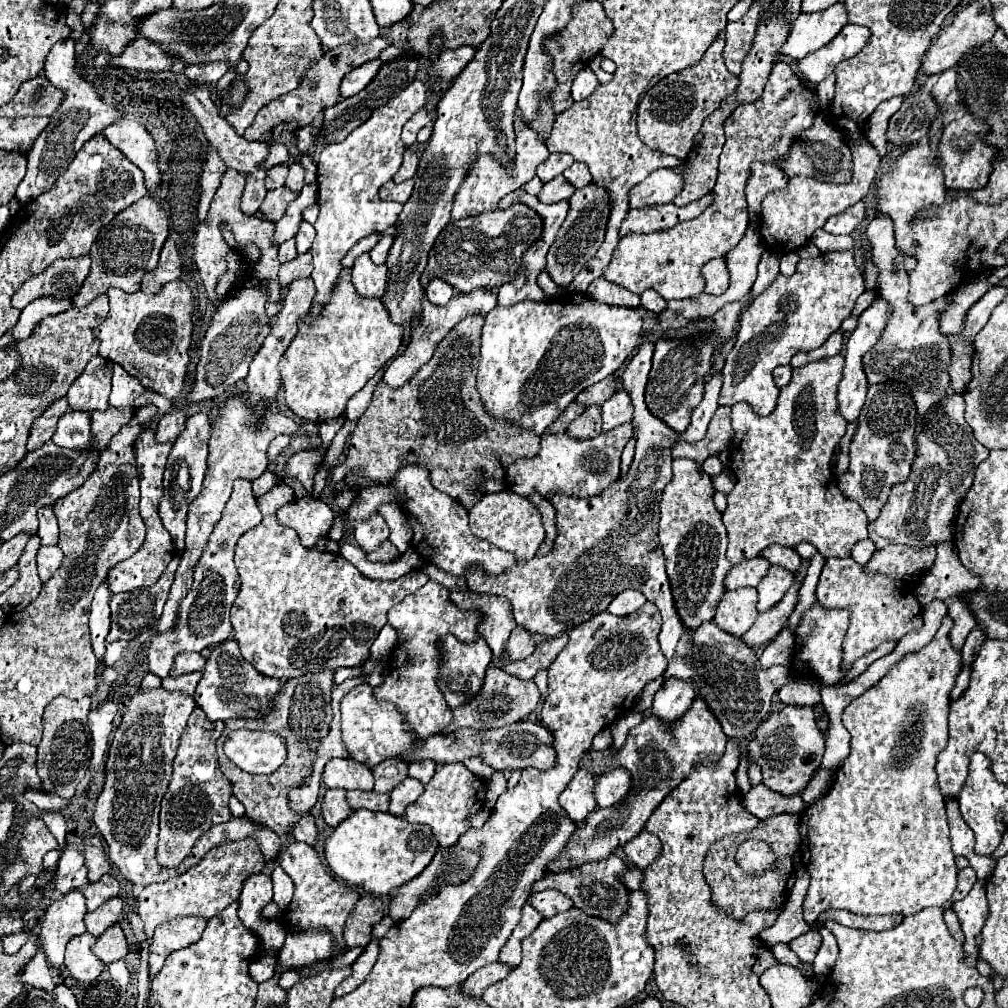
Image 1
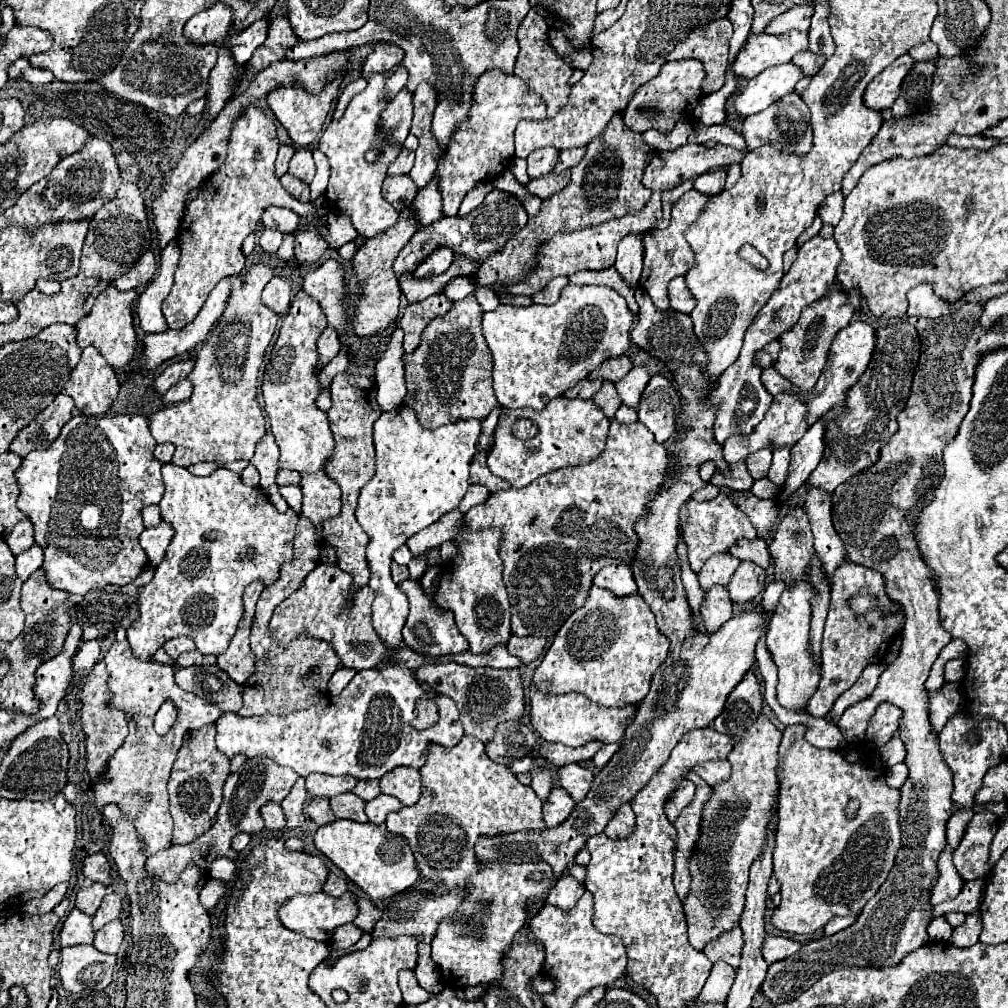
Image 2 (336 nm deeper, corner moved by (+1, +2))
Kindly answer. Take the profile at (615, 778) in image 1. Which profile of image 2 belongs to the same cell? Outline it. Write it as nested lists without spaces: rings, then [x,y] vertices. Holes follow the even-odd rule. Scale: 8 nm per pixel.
[[[570,763],[558,769],[558,781],[560,781],[560,787],[564,787],[576,801],[582,801],[592,787],[594,775],[590,769],[578,763]]]

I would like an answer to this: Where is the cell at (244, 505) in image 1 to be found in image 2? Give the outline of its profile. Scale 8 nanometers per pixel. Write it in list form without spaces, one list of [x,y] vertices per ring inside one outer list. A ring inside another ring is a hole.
[[[166,463],[162,467],[162,479],[166,491],[160,501],[160,513],[162,519],[172,525],[174,537],[166,549],[164,561],[156,567],[154,579],[140,589],[140,617],[128,627],[130,647],[138,659],[148,661],[168,639],[180,635],[192,637],[190,633],[194,633],[194,643],[200,653],[222,655],[228,649],[238,623],[244,619],[244,589],[258,579],[264,585],[274,585],[280,579],[282,567],[294,559],[294,537],[300,515],[294,513],[294,509],[278,513],[262,489],[244,485],[240,475],[224,467],[216,469],[210,477],[198,477],[188,473],[186,467]],[[248,545],[256,549],[256,557],[252,561],[246,559]]]

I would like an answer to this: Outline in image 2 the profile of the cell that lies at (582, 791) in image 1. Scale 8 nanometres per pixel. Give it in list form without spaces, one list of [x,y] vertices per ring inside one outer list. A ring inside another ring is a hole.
[[[554,787],[548,797],[548,803],[542,807],[546,827],[556,827],[562,821],[566,821],[566,817],[574,809],[574,805],[576,805],[576,801],[570,797],[570,793],[564,793],[562,787]]]

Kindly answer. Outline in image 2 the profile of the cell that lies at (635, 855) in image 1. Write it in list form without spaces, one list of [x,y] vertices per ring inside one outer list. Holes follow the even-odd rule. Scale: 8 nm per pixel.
[[[626,803],[626,805],[622,805],[622,807],[616,811],[616,815],[612,817],[612,821],[606,825],[604,833],[606,833],[610,839],[626,839],[626,837],[632,835],[634,827],[636,827],[636,817],[634,817],[632,807]]]

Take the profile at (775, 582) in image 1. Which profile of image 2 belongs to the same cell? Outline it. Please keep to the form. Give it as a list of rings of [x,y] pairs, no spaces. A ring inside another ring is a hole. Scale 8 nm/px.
[[[742,561],[728,585],[728,591],[730,591],[730,599],[738,605],[744,605],[744,603],[752,603],[762,591],[764,591],[764,585],[766,585],[766,569],[762,569],[760,565],[756,563],[748,563],[748,561]]]

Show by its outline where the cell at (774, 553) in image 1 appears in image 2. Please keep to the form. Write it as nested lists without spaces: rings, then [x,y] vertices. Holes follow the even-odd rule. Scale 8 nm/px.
[[[764,539],[736,541],[736,545],[732,545],[730,553],[734,557],[738,557],[740,561],[754,561],[764,569],[770,565],[770,553],[768,553],[768,545]]]

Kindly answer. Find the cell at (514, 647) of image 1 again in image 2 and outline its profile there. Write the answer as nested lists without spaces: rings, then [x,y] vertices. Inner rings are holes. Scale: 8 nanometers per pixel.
[[[512,635],[508,641],[508,651],[510,655],[520,657],[524,663],[530,663],[534,659],[540,657],[540,653],[544,651],[546,639],[544,637],[518,637]]]

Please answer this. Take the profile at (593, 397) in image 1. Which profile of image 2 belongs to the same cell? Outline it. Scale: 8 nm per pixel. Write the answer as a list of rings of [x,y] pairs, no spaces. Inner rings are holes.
[[[622,355],[622,357],[614,357],[614,359],[608,359],[608,361],[604,361],[598,369],[594,369],[594,373],[588,377],[588,379],[602,379],[602,381],[612,381],[612,383],[616,383],[616,381],[620,381],[628,371],[632,369],[632,363],[630,363],[630,359],[626,357],[626,355]]]

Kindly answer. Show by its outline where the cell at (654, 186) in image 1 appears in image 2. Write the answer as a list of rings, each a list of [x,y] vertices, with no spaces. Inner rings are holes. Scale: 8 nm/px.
[[[682,145],[676,151],[656,151],[650,165],[644,171],[644,187],[648,187],[650,191],[664,191],[664,189],[672,189],[676,185],[680,185],[686,179],[696,179],[698,175],[710,171],[710,169],[718,169],[718,167],[728,167],[732,163],[740,163],[742,157],[748,153],[750,149],[744,149],[744,153],[740,153],[738,149],[732,147],[724,147],[724,145],[716,145],[712,149],[704,147],[704,145]]]

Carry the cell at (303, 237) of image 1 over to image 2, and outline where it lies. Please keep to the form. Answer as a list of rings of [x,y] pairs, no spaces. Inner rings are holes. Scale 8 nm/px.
[[[284,207],[266,209],[262,223],[266,229],[276,229],[276,231],[282,231],[284,235],[292,235],[300,229],[300,217]]]

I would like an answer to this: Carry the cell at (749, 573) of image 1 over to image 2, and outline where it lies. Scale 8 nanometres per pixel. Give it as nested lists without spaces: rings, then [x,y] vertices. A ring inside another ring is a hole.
[[[730,553],[710,557],[710,561],[706,561],[706,565],[698,573],[700,587],[704,591],[710,591],[712,585],[728,585],[738,565],[740,565],[740,559],[736,559]]]

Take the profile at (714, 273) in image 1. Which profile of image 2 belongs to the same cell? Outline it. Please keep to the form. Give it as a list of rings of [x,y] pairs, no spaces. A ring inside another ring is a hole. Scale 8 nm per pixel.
[[[674,277],[668,285],[670,293],[670,307],[680,311],[680,313],[690,313],[696,305],[696,299],[692,299],[692,293],[688,293],[686,279],[684,277]]]

